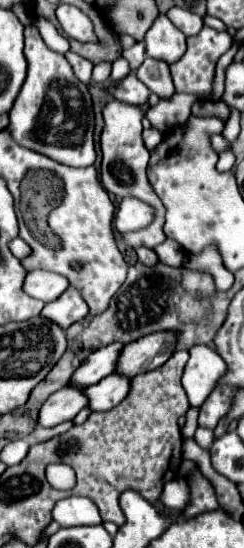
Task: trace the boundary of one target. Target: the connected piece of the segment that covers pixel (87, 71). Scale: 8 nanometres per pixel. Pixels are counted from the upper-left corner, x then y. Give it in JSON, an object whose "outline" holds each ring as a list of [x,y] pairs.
{"outline":[[[68,50],[64,56],[66,56],[66,60],[72,64],[76,78],[78,78],[78,80],[82,80],[84,84],[88,84],[88,82],[90,82],[90,76],[92,76],[92,68],[94,68],[94,64],[92,64],[90,60],[82,58],[80,54],[72,52],[72,50]]]}

